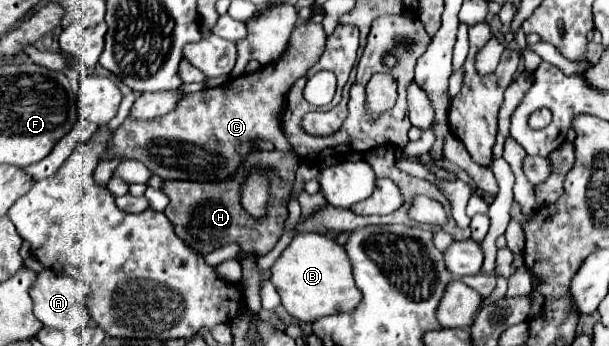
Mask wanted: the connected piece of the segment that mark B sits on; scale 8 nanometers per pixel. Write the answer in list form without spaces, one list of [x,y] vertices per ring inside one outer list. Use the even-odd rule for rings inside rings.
[[[317,232],[293,236],[291,244],[271,266],[271,284],[281,296],[285,310],[303,322],[313,322],[321,316],[337,312],[349,312],[361,300],[361,292],[355,288],[343,246],[339,246],[333,238]]]

